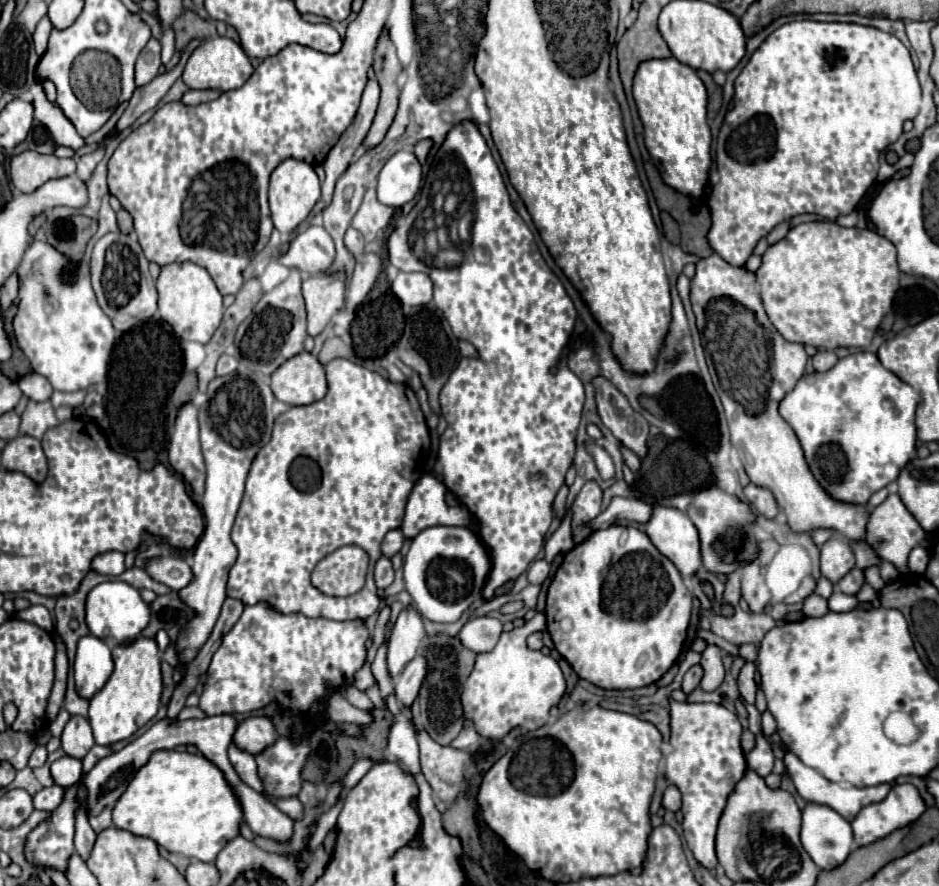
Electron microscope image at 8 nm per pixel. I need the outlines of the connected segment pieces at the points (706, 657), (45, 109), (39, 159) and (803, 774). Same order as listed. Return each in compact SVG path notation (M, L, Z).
M707 645L707 649L703 651L701 657L701 667L705 671L703 679L701 679L701 689L703 691L715 691L725 677L725 669L721 663L721 649L717 645Z
M35 81L31 85L31 99L33 99L33 107L35 107L35 119L39 119L51 131L57 145L65 145L75 151L85 145L83 137L77 135L77 129L65 117L61 107L57 107L55 101L47 99L41 81Z
M23 151L10 157L9 178L21 193L33 193L51 179L63 179L75 173L73 159L59 159L55 155L41 155L37 151Z
M773 733L773 735L771 735L771 741L785 753L783 763L785 763L785 767L787 767L787 771L789 771L793 783L795 783L797 793L799 793L807 803L817 803L817 805L827 805L827 807L831 807L833 811L837 811L837 813L839 813L843 819L847 819L847 821L853 821L855 815L857 815L863 807L873 805L873 803L879 803L881 799L885 799L885 795L887 795L889 789L891 789L891 785L887 785L887 783L885 783L885 785L877 785L877 787L863 787L863 789L857 789L857 787L843 789L843 787L839 787L837 783L825 779L825 777L823 777L821 773L817 773L815 769L803 765L803 763L797 759L797 755L793 755L793 753L783 745L779 733Z

